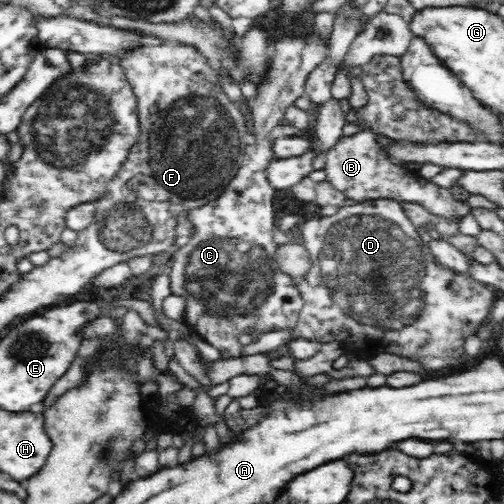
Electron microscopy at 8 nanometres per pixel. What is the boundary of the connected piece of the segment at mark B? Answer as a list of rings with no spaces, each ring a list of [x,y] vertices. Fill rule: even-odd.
[[[368,130],[343,135],[342,140],[328,149],[324,170],[331,185],[355,202],[375,197],[386,197],[401,203],[416,202],[444,219],[460,220],[470,213],[470,205],[456,199],[451,189],[442,188],[432,180],[420,177],[418,171],[414,172],[382,153],[377,136]]]

